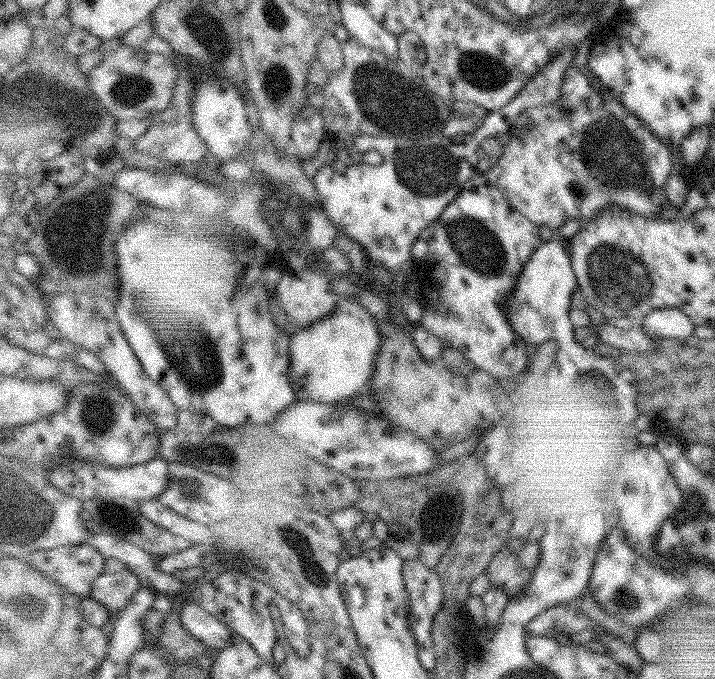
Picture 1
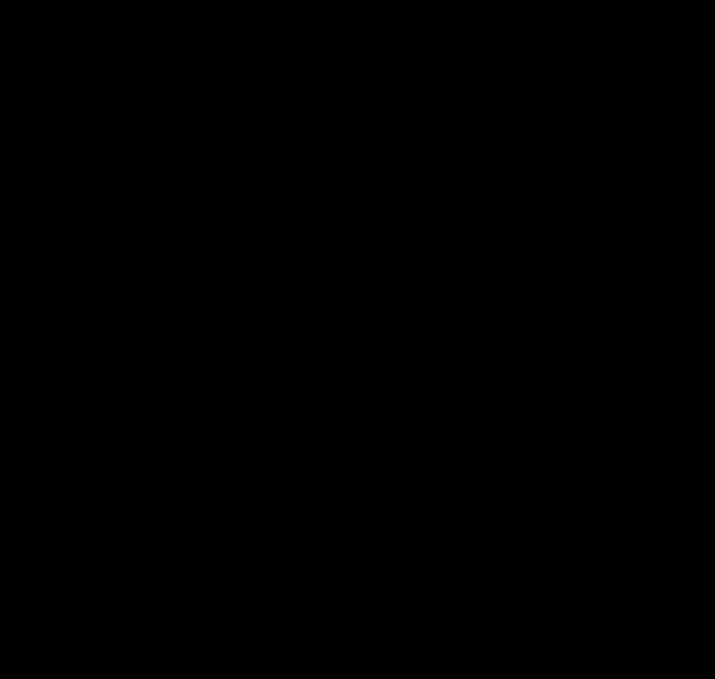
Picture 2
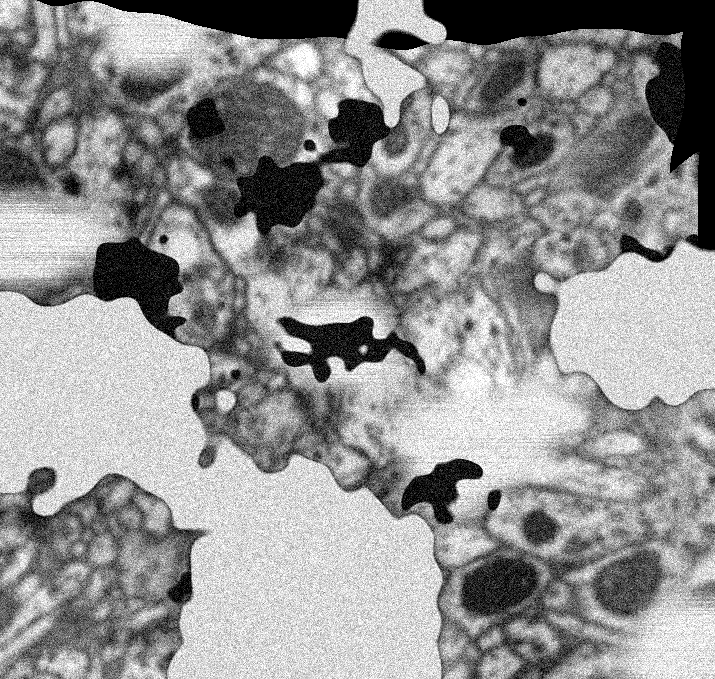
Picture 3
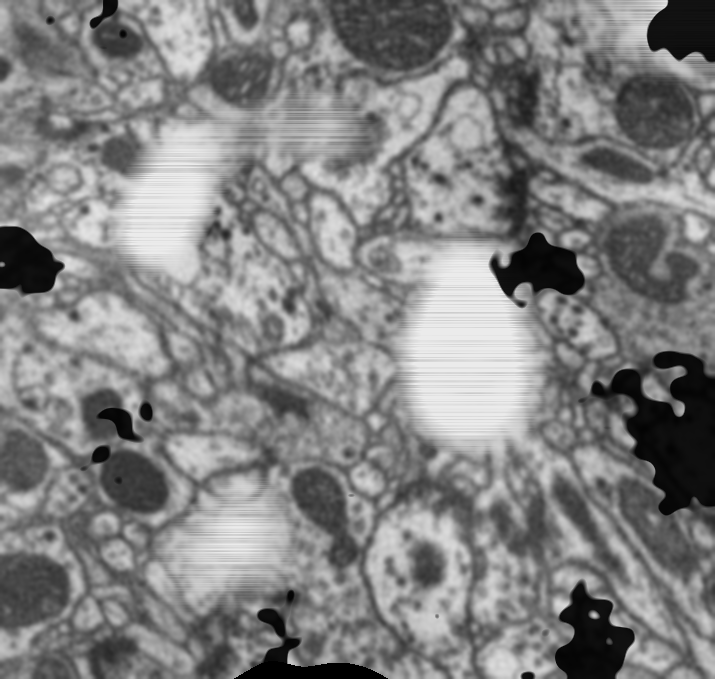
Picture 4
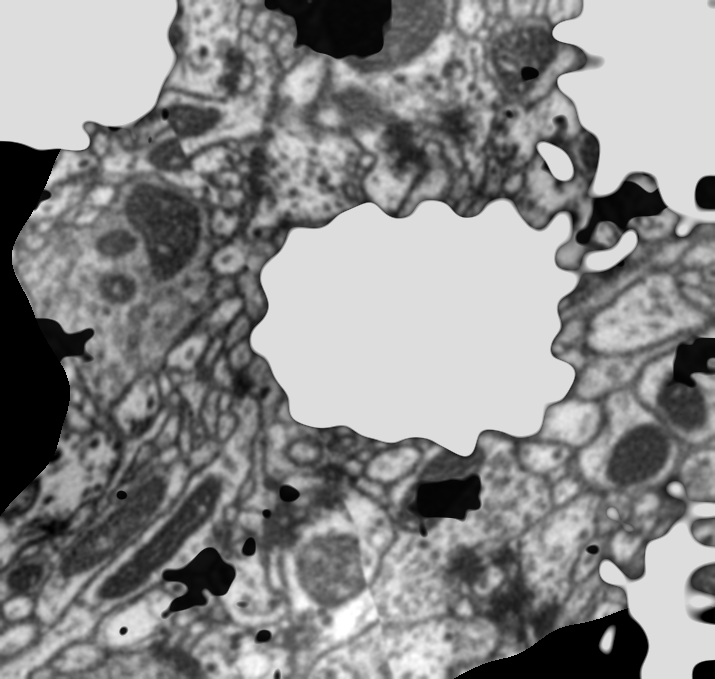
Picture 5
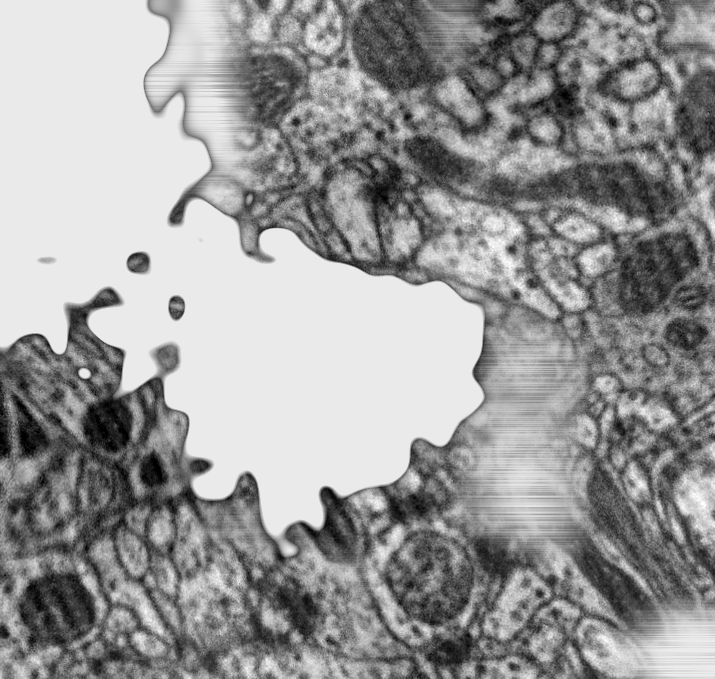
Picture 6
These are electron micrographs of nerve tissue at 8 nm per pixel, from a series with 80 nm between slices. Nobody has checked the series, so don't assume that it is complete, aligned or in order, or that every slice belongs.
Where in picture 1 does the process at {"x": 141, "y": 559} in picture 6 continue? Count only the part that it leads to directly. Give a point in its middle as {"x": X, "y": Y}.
{"x": 112, "y": 588}

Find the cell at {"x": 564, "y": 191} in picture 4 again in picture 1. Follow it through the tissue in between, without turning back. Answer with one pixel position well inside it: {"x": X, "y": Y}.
{"x": 629, "y": 266}

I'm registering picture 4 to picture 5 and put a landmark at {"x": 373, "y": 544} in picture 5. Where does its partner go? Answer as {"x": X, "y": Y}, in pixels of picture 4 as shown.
{"x": 377, "y": 573}

